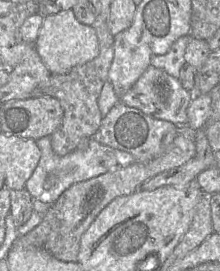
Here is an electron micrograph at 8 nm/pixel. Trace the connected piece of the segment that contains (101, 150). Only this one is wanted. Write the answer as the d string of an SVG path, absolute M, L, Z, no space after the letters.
M50 137L38 139L36 144L41 156L35 170L26 182L25 189L34 200L37 199L43 203L54 204L61 194L73 184L95 178L109 171L116 171L135 162L131 154L100 144L93 137L90 138L86 149L75 149L64 156L54 153Z

